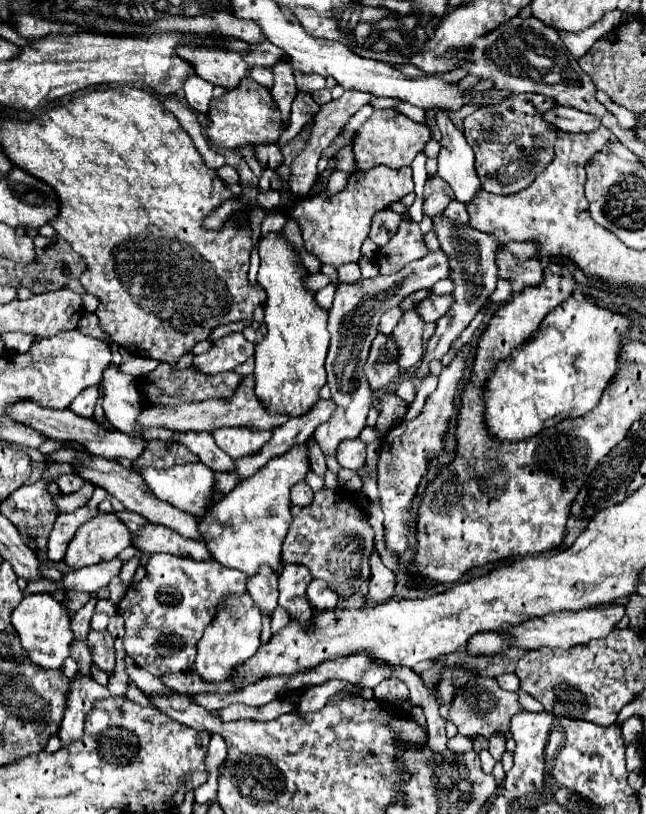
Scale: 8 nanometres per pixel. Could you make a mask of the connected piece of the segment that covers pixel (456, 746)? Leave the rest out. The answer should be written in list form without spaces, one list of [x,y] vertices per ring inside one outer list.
[[[463,735],[451,737],[451,739],[447,741],[447,747],[451,747],[451,749],[457,751],[457,753],[463,753],[463,751],[467,751],[467,749],[473,749],[473,747],[471,747],[471,739],[469,739],[469,737],[463,737]]]

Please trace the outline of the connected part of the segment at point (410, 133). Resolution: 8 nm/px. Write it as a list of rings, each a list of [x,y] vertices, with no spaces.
[[[393,109],[375,111],[361,127],[359,137],[353,141],[355,163],[359,171],[369,171],[377,165],[385,165],[389,169],[401,169],[413,163],[415,155],[423,151],[426,143],[431,139],[431,129],[425,123],[415,123],[405,115]]]

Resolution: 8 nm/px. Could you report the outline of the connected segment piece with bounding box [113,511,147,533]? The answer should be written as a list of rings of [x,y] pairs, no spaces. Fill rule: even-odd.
[[[113,511],[121,521],[123,521],[123,525],[129,529],[129,531],[139,531],[147,521],[143,519],[143,517],[139,517],[137,513],[131,513],[131,511]]]

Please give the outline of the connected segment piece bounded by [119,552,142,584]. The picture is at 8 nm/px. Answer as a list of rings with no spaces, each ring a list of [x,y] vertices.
[[[139,552],[132,559],[130,559],[129,561],[123,564],[123,567],[121,568],[121,573],[119,574],[119,576],[124,583],[126,584],[133,583],[133,577],[134,577],[136,569],[139,566],[139,559],[141,555],[142,553]]]

